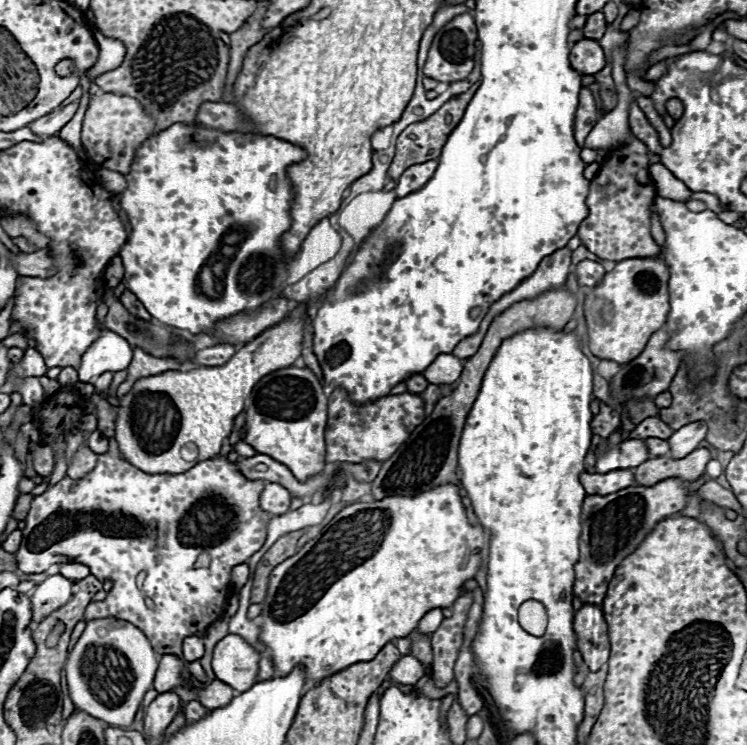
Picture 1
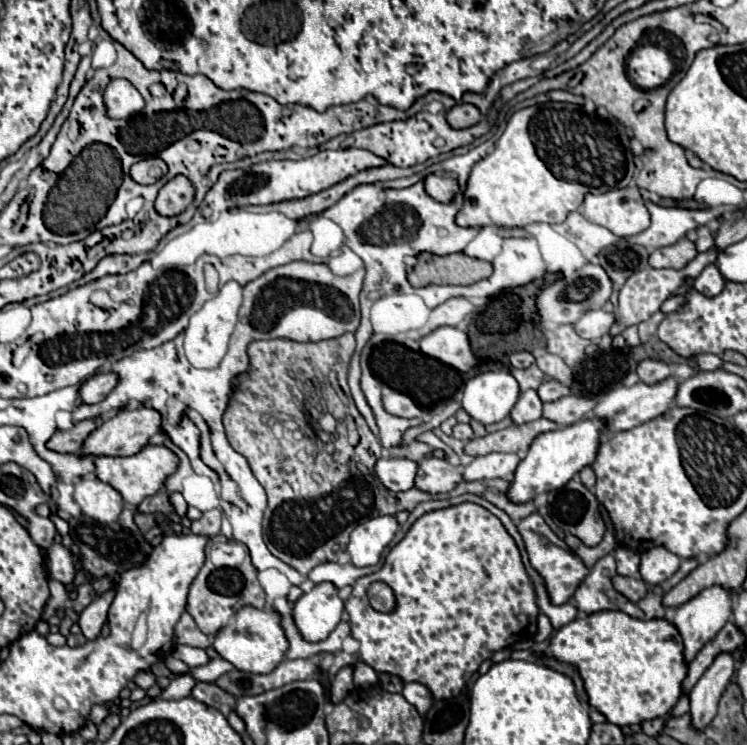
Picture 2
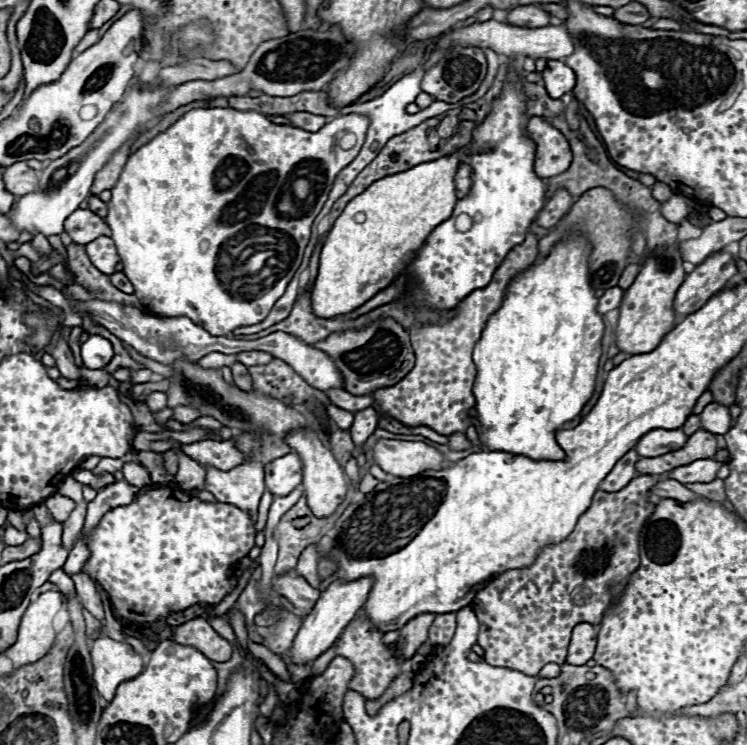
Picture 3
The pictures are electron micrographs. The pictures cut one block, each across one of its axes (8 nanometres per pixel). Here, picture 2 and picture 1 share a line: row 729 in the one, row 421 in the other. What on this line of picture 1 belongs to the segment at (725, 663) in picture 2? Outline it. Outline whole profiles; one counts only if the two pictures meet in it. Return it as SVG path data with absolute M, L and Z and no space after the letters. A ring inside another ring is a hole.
M702 420L682 426L680 430L676 430L668 438L670 456L672 458L684 458L686 454L690 454L690 450L696 450L700 446L700 442L706 438L706 434L708 434L708 426Z

